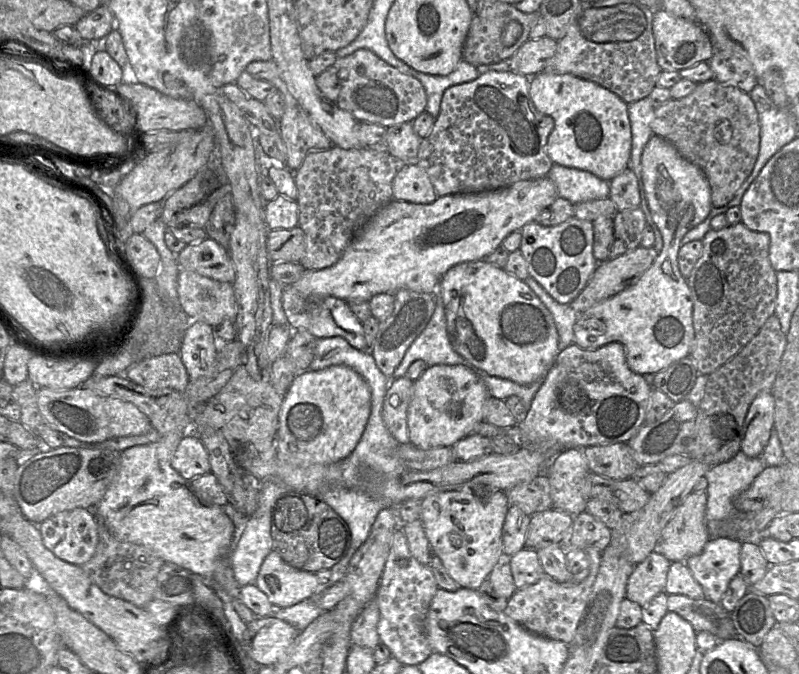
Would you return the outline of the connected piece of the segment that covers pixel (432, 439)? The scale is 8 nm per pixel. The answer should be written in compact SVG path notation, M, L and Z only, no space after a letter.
M462 364L428 366L414 381L407 413L410 443L422 449L452 447L484 421L484 405L489 397L484 381L473 368Z

